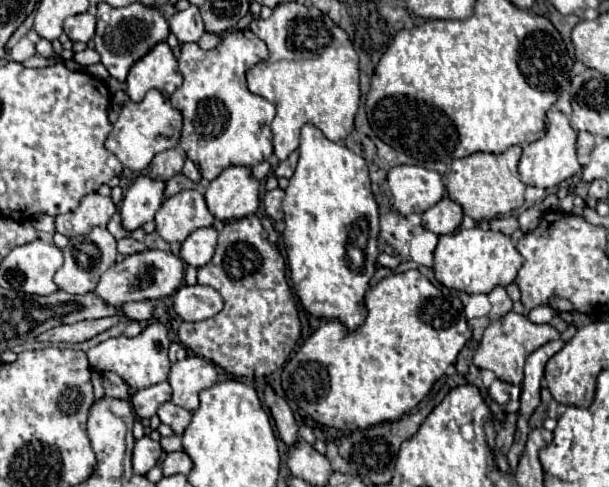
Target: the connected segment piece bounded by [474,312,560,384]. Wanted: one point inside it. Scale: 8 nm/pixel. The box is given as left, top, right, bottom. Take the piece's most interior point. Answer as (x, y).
(506, 344)

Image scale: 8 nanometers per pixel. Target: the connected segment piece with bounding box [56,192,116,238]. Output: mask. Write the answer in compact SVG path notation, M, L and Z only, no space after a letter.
M92 192L84 196L76 210L60 214L56 218L56 230L68 238L88 234L90 226L106 226L110 216L116 212L116 206L108 196Z

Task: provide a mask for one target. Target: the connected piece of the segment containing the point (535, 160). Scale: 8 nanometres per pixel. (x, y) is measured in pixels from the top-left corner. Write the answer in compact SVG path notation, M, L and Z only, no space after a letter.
M550 110L548 112L548 128L546 134L524 146L520 164L518 164L518 172L520 172L520 180L526 186L536 186L536 188L554 188L560 182L572 178L574 174L578 174L582 170L578 158L576 158L576 132L570 126L568 116L564 116L558 110Z

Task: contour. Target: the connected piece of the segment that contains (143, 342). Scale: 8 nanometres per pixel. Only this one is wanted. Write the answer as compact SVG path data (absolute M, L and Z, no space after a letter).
M150 322L138 336L128 338L128 336L116 336L110 338L94 348L90 348L86 352L90 368L94 368L96 372L104 372L104 370L112 370L116 374L122 376L122 380L134 388L134 390L142 390L148 386L154 386L162 380L168 378L170 372L170 360L168 360L168 348L170 348L170 340L168 340L168 326L162 322Z

